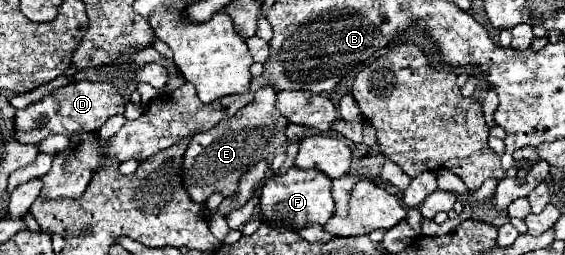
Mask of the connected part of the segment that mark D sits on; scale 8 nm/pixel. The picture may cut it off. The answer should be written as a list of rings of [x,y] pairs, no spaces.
[[[75,82],[63,86],[43,100],[17,110],[17,140],[23,144],[39,144],[49,134],[63,134],[71,136],[77,130],[99,130],[105,120],[113,114],[123,114],[125,100],[113,84],[107,82]]]

